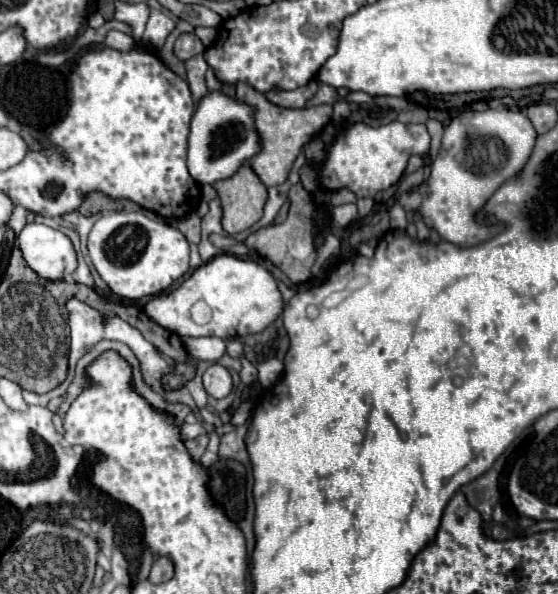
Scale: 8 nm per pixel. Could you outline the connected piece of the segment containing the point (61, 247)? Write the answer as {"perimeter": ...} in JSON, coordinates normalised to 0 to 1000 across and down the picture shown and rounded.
{"perimeter":[[[50,375],[36,396],[32,396],[32,416],[50,443],[50,449],[57,456],[65,456],[75,470],[82,473],[104,473],[104,470],[115,470],[118,463],[118,453],[125,453],[125,460],[140,449],[140,429],[133,423],[133,412],[125,406],[122,396],[115,396],[111,389],[104,386],[93,386],[86,379],[75,379],[75,375]]]}

